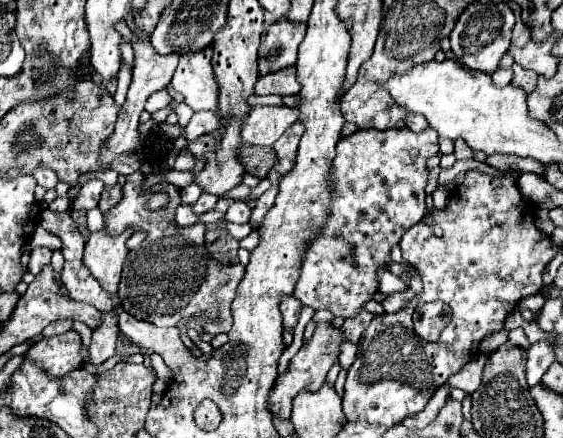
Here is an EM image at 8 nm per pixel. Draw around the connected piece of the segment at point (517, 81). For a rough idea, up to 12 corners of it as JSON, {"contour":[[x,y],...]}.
{"contour":[[513,64],[513,86],[527,94],[535,90],[537,74]]}

